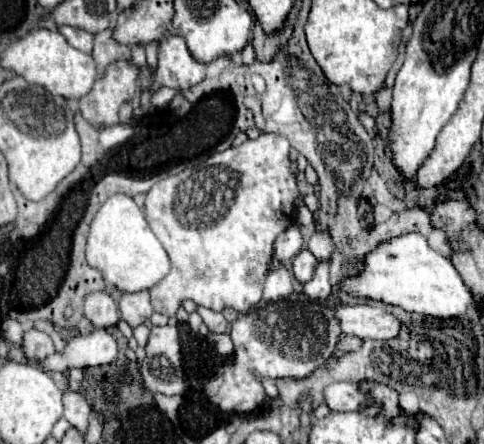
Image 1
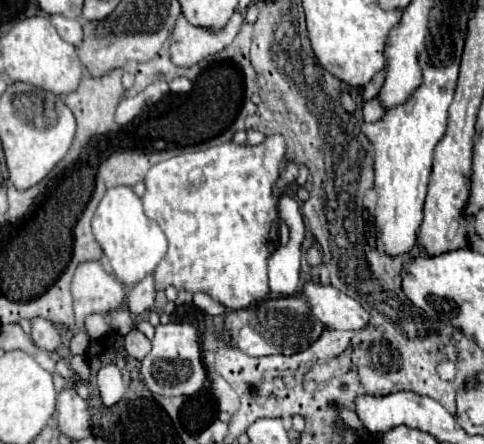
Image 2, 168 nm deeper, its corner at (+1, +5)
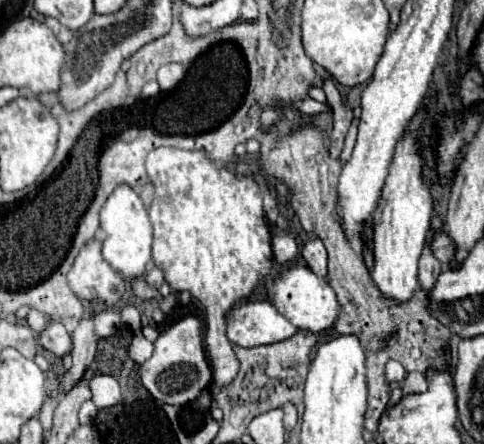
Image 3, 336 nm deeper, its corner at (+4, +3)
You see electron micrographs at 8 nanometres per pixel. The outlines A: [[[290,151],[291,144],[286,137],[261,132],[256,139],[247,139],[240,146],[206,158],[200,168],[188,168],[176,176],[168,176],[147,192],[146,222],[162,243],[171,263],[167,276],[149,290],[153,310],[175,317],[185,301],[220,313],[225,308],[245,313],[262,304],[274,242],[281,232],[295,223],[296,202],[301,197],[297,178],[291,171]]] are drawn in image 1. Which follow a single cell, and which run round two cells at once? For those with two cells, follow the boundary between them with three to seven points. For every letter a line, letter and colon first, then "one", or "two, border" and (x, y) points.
A: one

